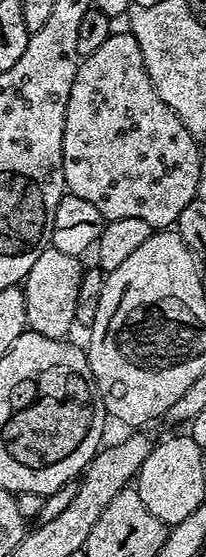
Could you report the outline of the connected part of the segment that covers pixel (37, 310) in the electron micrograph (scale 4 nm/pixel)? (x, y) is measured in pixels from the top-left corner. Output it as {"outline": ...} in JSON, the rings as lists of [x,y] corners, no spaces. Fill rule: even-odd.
{"outline":[[[47,247],[37,257],[33,269],[29,269],[26,279],[21,286],[25,297],[25,317],[28,328],[41,337],[54,339],[67,339],[71,327],[76,326],[75,314],[77,313],[77,293],[81,293],[81,281],[85,270],[81,265],[80,256],[61,253],[61,249]]]}

